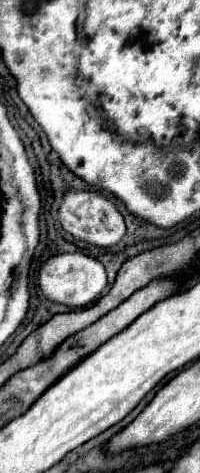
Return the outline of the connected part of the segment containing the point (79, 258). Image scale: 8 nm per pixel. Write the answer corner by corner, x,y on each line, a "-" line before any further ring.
80,251
56,253
50,259
46,259
46,263
40,267
38,287
44,293
44,297
54,303
62,303
66,307
84,307
100,297
102,289
106,287
106,271
98,259

